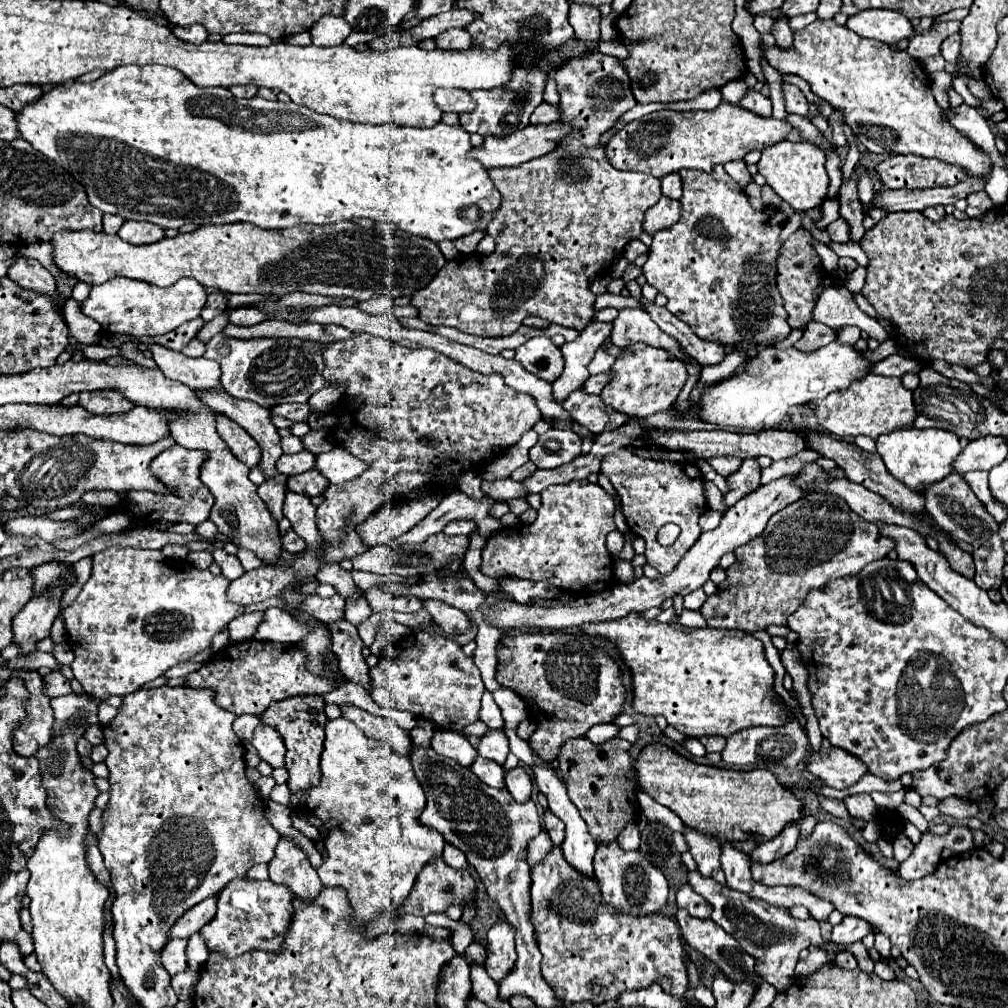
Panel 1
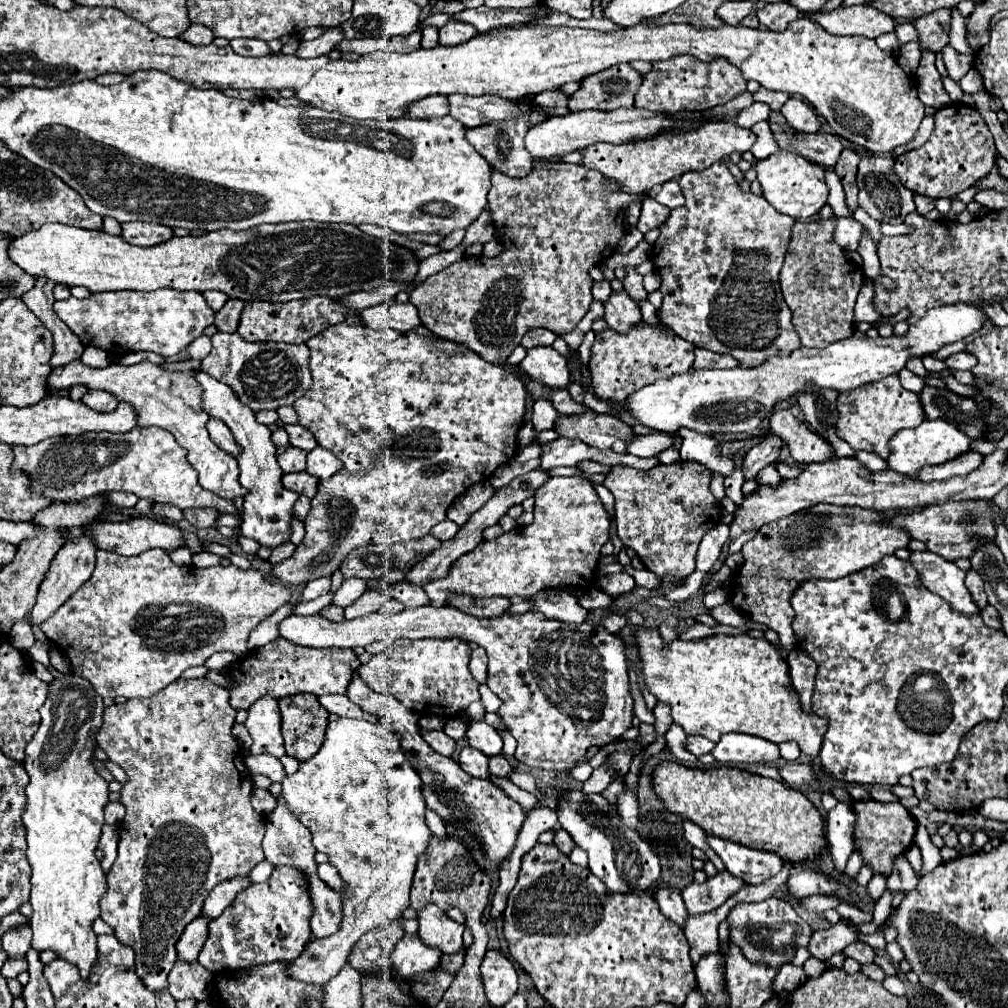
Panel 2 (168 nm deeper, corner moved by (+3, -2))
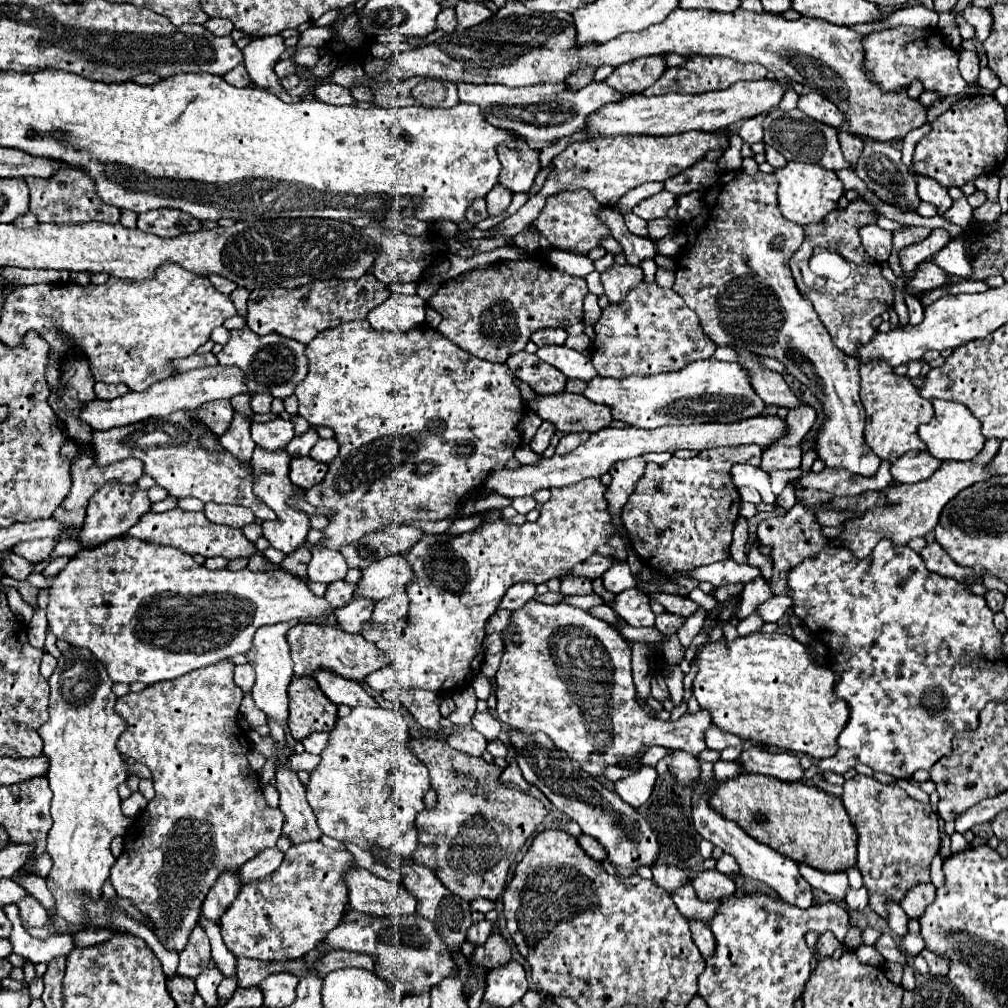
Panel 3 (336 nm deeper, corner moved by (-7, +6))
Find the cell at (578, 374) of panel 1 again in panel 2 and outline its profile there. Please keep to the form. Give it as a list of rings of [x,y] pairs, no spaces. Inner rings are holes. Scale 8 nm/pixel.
[[[547,399],[535,401],[535,405],[533,405],[533,417],[531,417],[535,435],[539,435],[541,431],[547,431],[547,429],[553,429],[557,415],[559,415],[559,413],[557,413],[555,407],[551,405],[551,401],[547,401]]]

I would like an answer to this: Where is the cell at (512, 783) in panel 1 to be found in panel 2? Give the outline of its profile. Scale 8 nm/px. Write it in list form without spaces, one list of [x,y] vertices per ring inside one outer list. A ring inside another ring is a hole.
[[[497,755],[489,759],[489,771],[497,777],[507,777],[507,773],[511,773],[511,765],[503,755]]]

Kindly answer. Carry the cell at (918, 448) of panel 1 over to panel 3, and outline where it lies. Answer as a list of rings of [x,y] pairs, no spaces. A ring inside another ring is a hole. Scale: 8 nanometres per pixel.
[[[931,399],[933,403],[933,419],[925,425],[919,425],[919,437],[927,445],[929,453],[941,461],[969,461],[973,459],[981,449],[983,449],[983,435],[981,435],[981,425],[973,417],[973,413],[959,403],[949,403],[943,399]]]

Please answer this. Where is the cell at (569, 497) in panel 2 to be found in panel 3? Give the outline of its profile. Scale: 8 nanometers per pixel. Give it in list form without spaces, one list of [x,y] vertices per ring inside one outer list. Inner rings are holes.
[[[587,477],[579,483],[567,487],[553,487],[551,499],[541,507],[541,515],[535,523],[507,525],[503,519],[495,525],[479,525],[475,531],[463,533],[459,537],[427,535],[411,553],[407,553],[409,565],[415,569],[415,585],[407,589],[409,595],[409,619],[411,625],[405,629],[403,637],[397,641],[395,651],[385,651],[389,663],[367,675],[365,683],[375,691],[387,689],[427,689],[437,695],[449,697],[451,693],[467,687],[473,677],[481,671],[485,651],[481,647],[485,639],[485,623],[499,607],[505,591],[515,583],[547,583],[553,577],[567,575],[575,565],[587,561],[595,555],[599,545],[609,543],[615,529],[609,515],[609,503],[605,499],[607,485],[599,477]]]

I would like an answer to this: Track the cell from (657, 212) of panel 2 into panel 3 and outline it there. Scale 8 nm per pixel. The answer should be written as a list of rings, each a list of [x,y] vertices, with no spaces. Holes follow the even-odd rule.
[[[661,191],[649,199],[643,199],[635,209],[633,213],[639,215],[641,219],[645,221],[651,221],[651,219],[657,219],[657,217],[665,217],[667,211],[675,205],[675,195],[669,193],[669,191]]]

